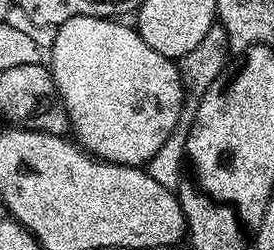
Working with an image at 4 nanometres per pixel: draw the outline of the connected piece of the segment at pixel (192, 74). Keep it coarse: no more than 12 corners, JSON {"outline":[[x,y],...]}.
{"outline":[[214,24],[179,60],[185,102],[177,129],[147,163],[151,180],[181,182],[185,145],[201,98],[214,89],[231,47]]}

